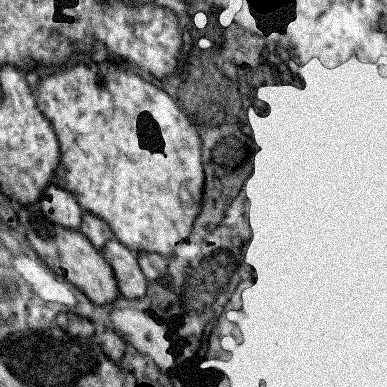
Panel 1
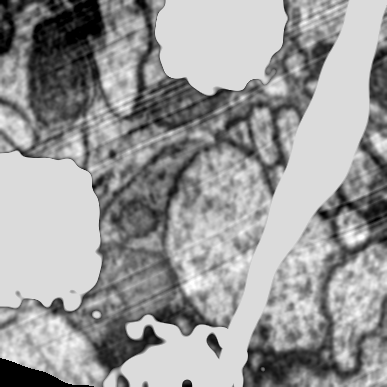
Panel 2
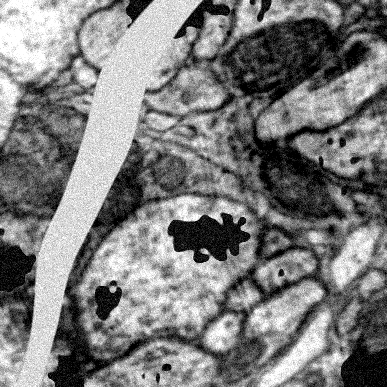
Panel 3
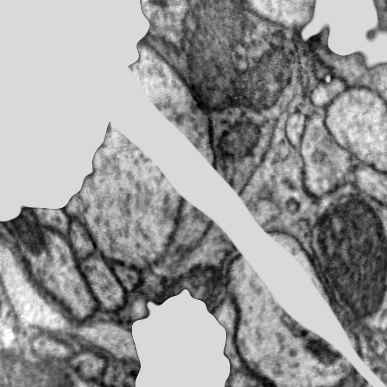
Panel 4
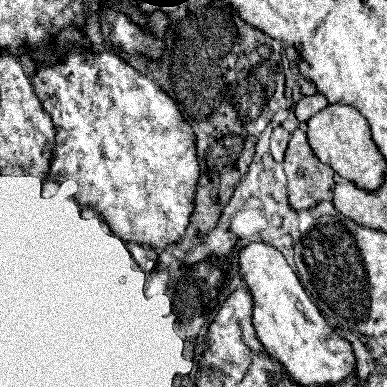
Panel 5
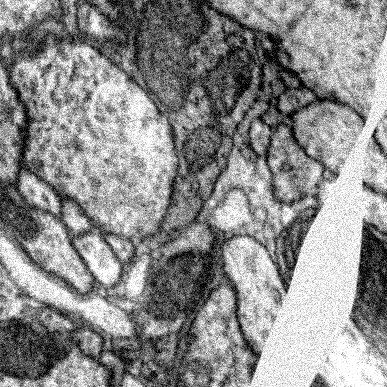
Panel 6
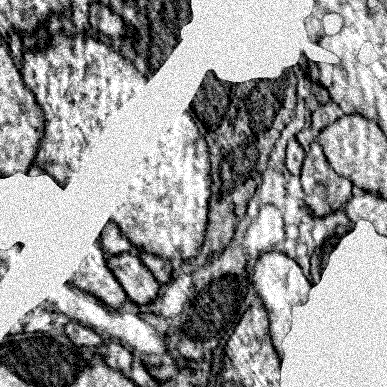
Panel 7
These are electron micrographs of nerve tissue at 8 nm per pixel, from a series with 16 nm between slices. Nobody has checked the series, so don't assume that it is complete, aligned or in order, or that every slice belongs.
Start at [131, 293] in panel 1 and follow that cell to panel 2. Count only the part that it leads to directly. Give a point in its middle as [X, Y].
[263, 131]

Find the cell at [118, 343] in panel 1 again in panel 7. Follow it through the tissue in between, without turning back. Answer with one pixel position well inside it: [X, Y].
[118, 358]

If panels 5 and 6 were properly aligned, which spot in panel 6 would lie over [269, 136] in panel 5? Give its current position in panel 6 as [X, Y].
[248, 129]

